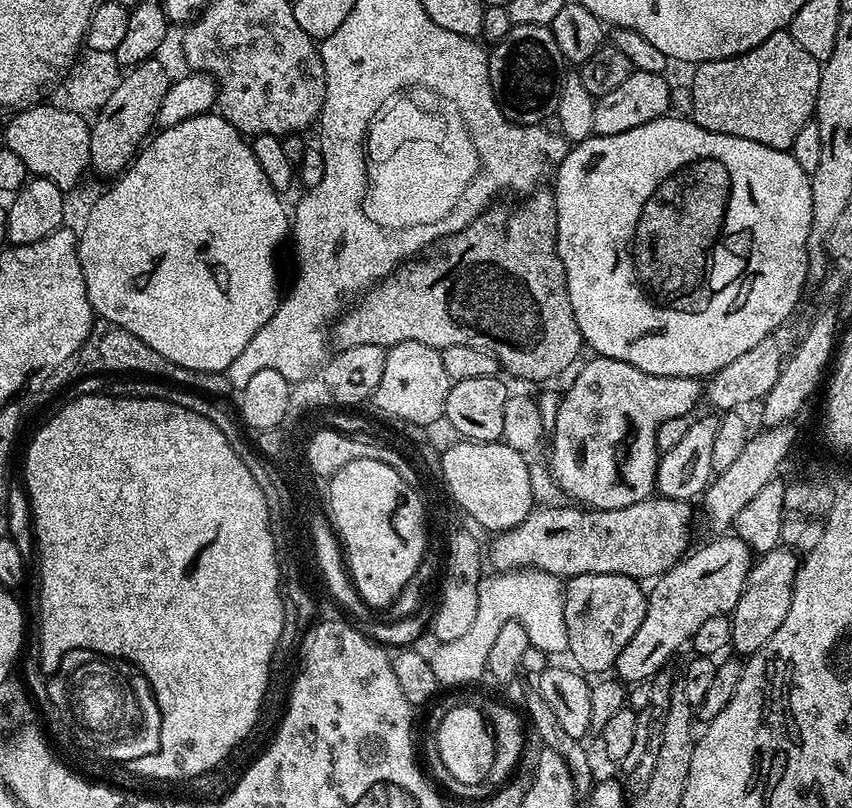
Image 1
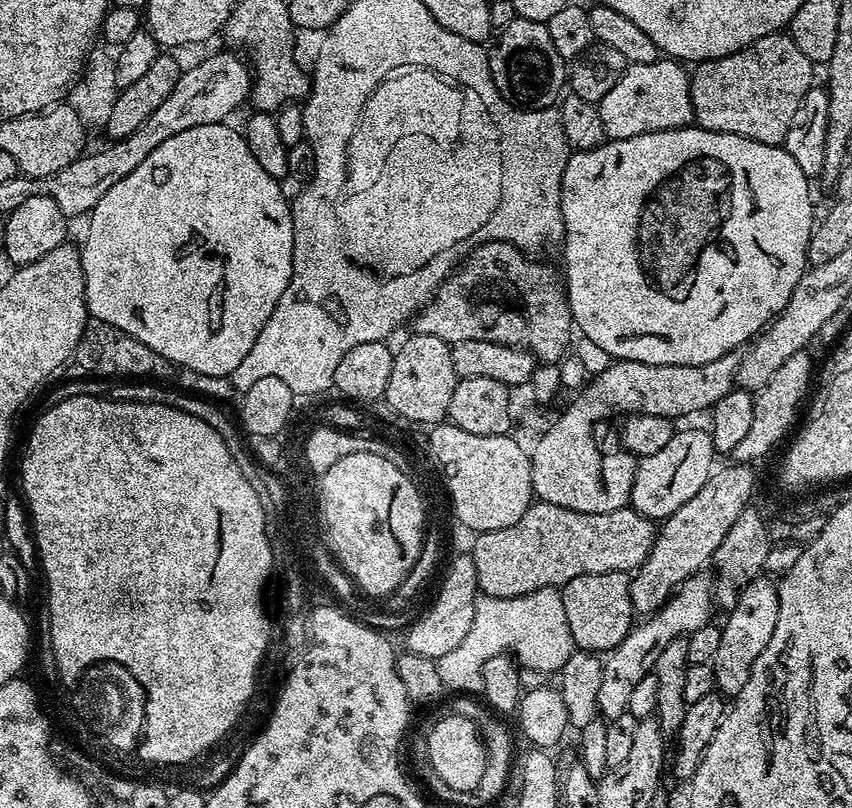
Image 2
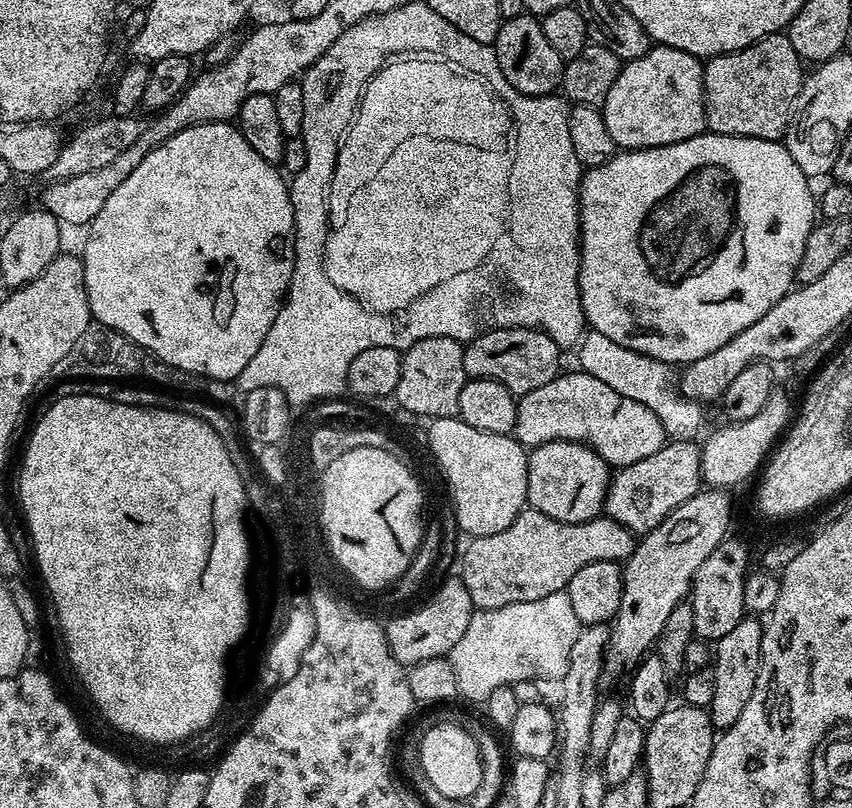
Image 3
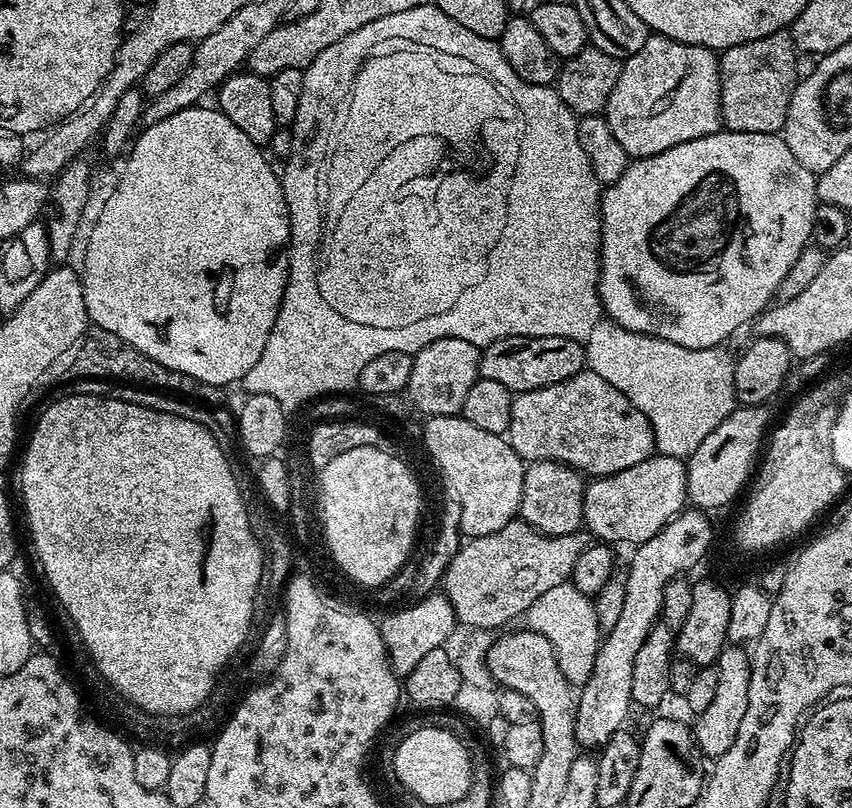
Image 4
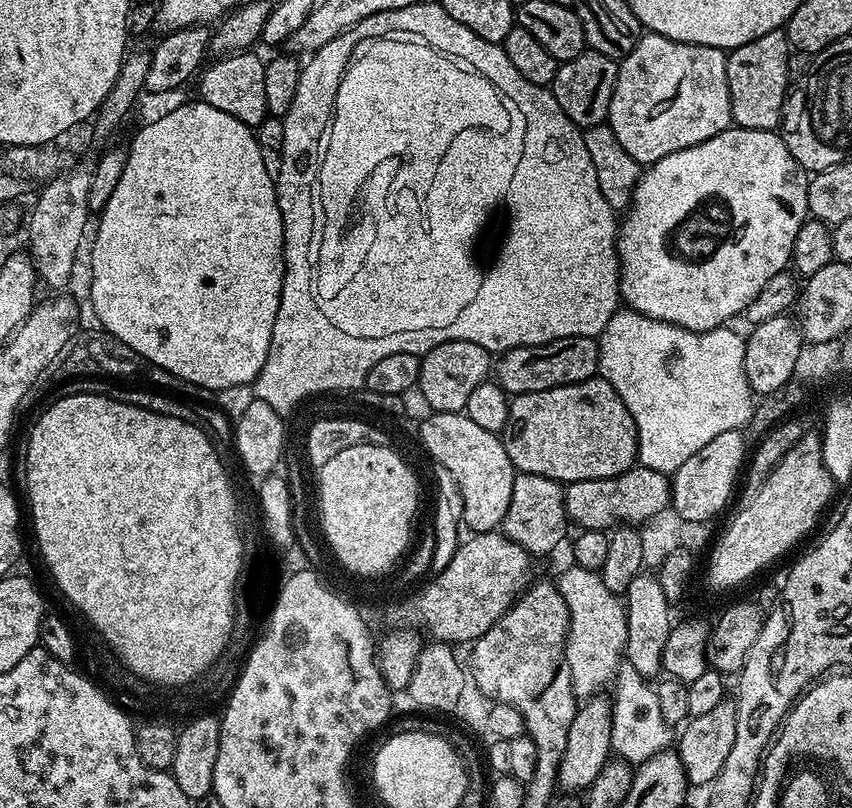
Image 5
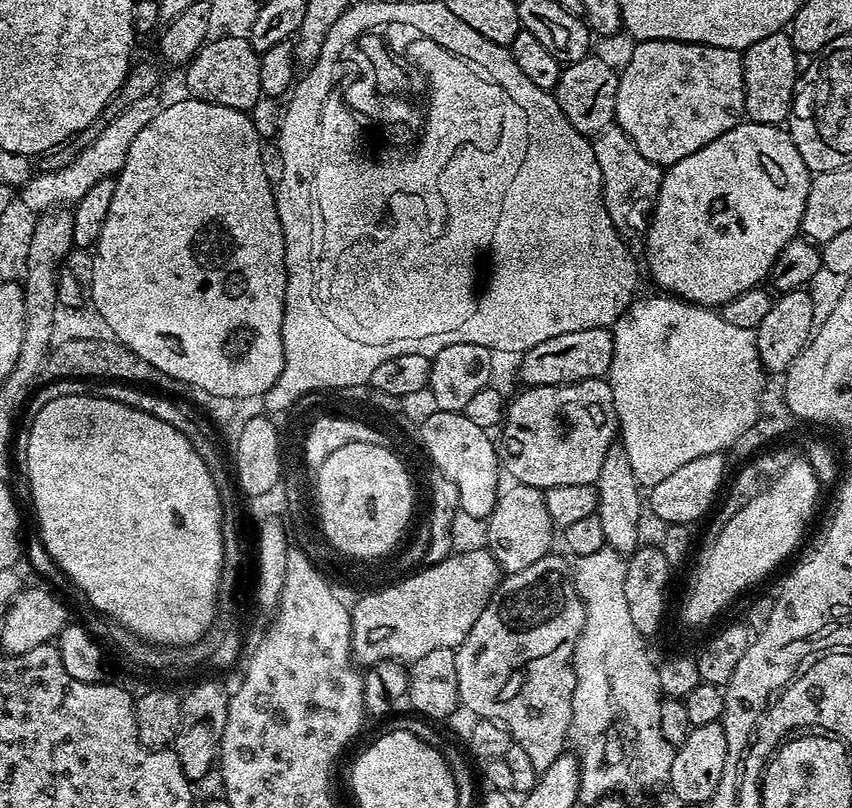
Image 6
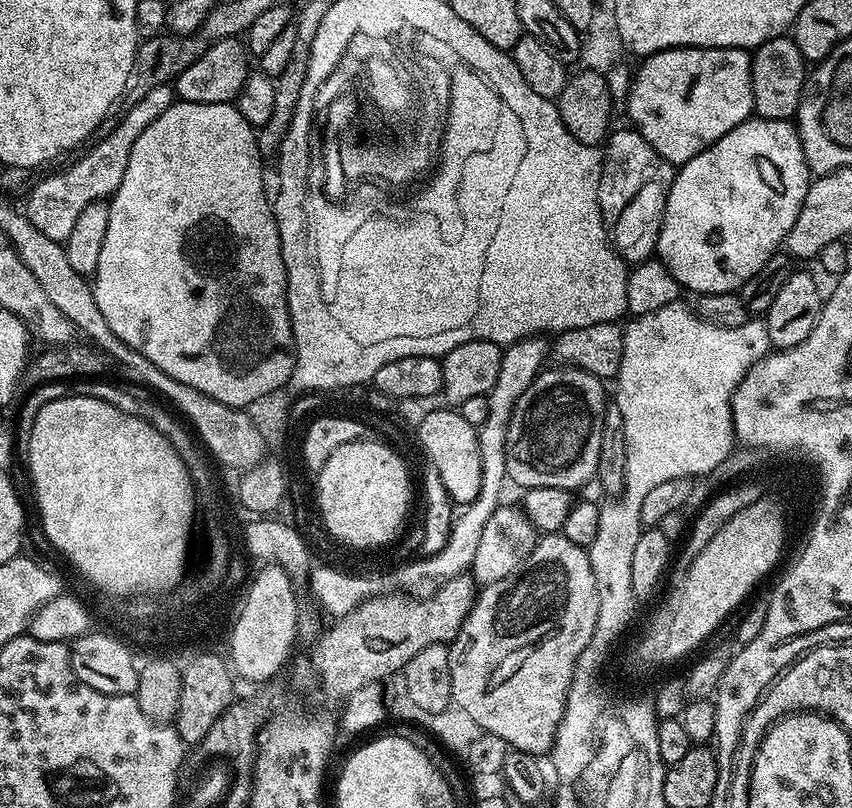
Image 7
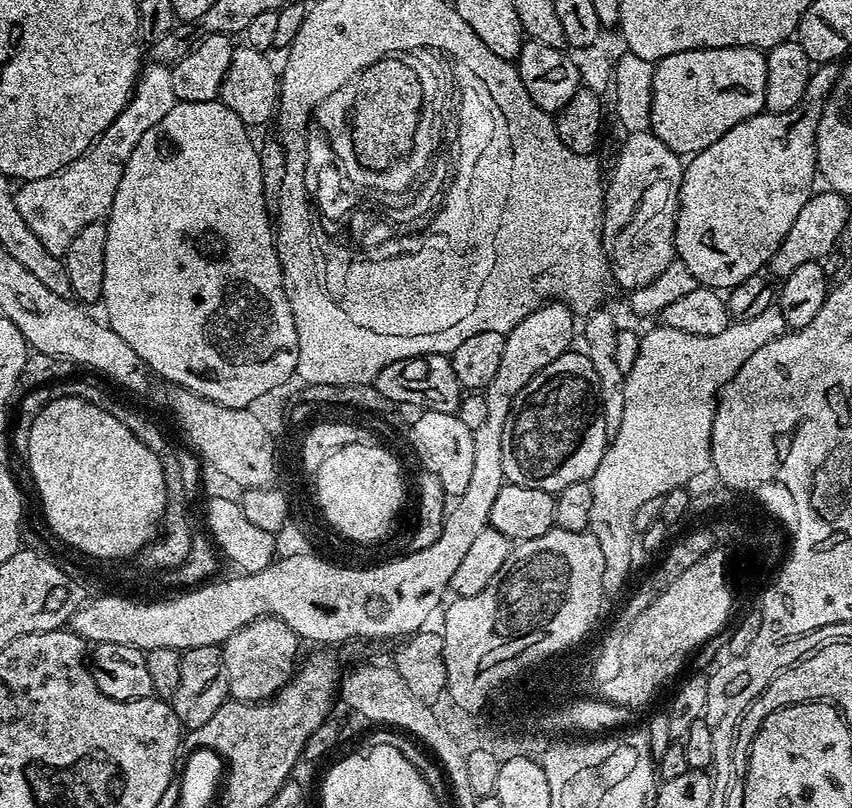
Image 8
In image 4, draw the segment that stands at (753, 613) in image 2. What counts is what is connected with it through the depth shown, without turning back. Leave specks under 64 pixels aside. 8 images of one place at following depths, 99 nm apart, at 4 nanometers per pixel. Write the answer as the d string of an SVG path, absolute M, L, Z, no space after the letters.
M725 646L717 657L714 666L718 670L718 694L695 717L695 745L699 755L719 758L734 746L734 738L738 738L738 730L742 730L742 718L746 718L746 706L750 698L750 674L752 673L752 657L740 646Z

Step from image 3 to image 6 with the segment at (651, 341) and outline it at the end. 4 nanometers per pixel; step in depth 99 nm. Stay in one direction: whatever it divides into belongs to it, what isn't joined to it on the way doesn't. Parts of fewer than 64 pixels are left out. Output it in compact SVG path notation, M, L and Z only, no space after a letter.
M738 123L702 150L694 150L690 158L667 165L646 229L648 272L657 289L690 304L723 306L738 294L763 285L778 254L800 232L809 183L808 167L791 134L774 124Z

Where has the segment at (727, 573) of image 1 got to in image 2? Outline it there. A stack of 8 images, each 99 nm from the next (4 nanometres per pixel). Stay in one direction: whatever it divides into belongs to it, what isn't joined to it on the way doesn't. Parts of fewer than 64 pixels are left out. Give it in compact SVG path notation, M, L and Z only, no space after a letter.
M697 574L683 580L659 610L641 619L644 621L641 624L639 621L633 626L626 634L626 638L622 638L619 646L603 657L602 690L598 690L596 707L605 721L629 712L630 694L633 693L634 686L641 682L642 678L652 674L654 662L658 662L658 654L662 654L662 649L667 643L678 636L687 637L689 633L713 619L714 580L711 575L704 575Z

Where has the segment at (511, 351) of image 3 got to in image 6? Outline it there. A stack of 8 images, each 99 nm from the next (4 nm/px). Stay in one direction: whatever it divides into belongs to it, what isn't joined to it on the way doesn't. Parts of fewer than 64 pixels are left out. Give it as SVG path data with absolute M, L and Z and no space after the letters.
M591 328L574 331L571 334L560 334L523 353L519 360L521 385L529 388L601 379L607 375L610 362L613 361L613 336L606 328Z

